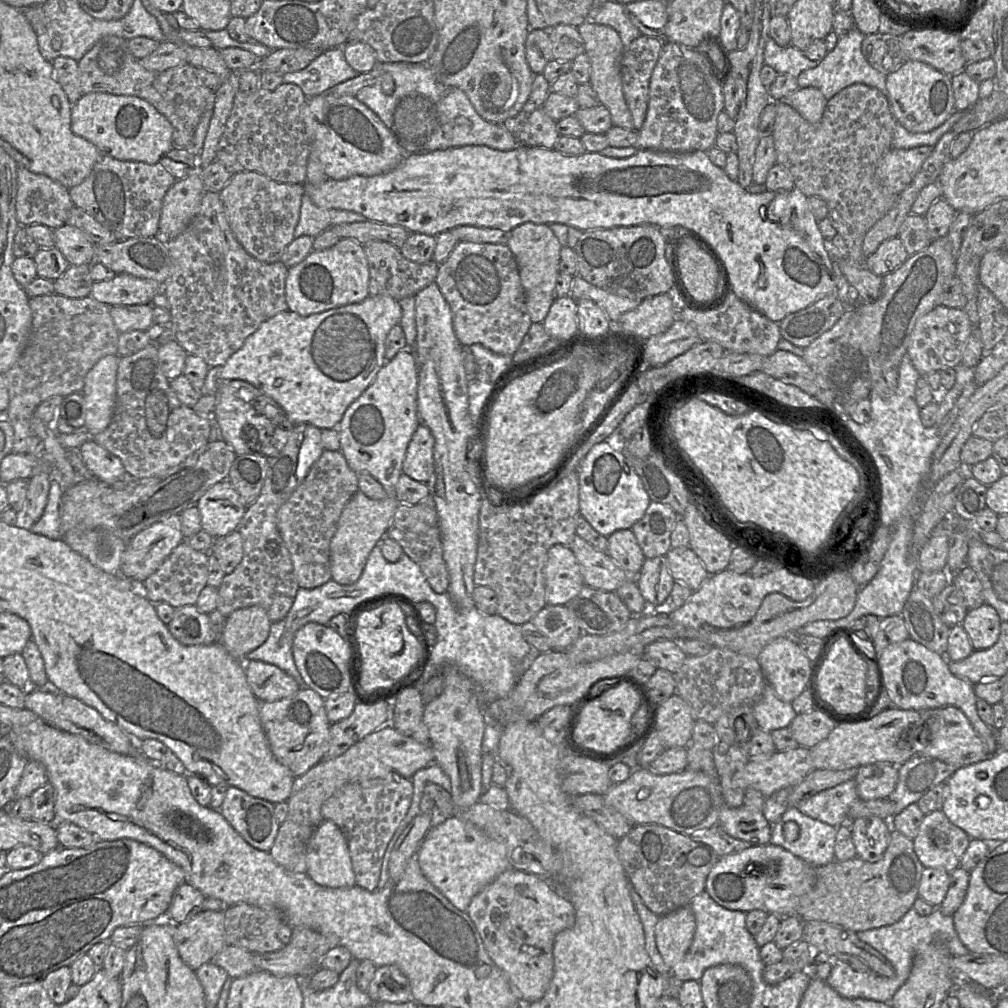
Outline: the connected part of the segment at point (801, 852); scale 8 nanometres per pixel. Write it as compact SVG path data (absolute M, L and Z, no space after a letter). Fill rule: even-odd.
M789 807L777 823L771 824L770 843L814 867L825 866L835 861L837 828L803 814L797 807ZM788 821L794 821L799 826L799 837L794 842L788 842L783 837L782 828Z

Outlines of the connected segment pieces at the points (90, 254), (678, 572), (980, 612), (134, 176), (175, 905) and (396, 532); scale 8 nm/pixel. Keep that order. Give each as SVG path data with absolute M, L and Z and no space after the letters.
M69 224L53 230L54 246L63 254L70 265L95 263L94 244L85 234Z
M689 546L671 547L665 556L675 582L685 584L692 591L696 591L709 576L703 563Z
M991 605L981 606L967 612L961 625L966 631L974 650L988 649L1000 635L1001 619Z
M101 155L83 182L68 189L68 192L74 206L92 216L119 241L133 237L156 237L163 198L175 181L160 162L146 164Z
M182 883L175 890L172 901L166 913L166 919L174 924L186 921L200 908L206 897L188 883Z
M432 495L416 504L399 502L386 536L399 543L408 557L419 565L436 593L443 594L448 591L449 573L443 558L439 518Z

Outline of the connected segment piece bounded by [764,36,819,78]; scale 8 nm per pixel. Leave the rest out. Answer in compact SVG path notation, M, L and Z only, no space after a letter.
M768 37L764 48L764 64L772 67L778 74L789 74L795 78L809 68L818 65L818 61L807 58L793 45L780 46Z

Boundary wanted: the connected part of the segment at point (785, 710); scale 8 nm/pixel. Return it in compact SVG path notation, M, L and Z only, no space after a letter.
M768 683L765 684L762 696L753 704L753 712L758 727L769 733L789 727L797 716L791 703L779 699Z

